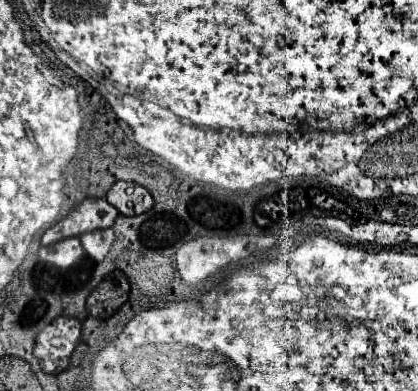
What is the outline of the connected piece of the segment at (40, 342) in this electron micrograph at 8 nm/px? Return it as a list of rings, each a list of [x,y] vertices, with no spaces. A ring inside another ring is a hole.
[[[59,316],[37,336],[33,354],[45,372],[57,374],[69,368],[69,358],[79,344],[81,322],[71,316]]]

